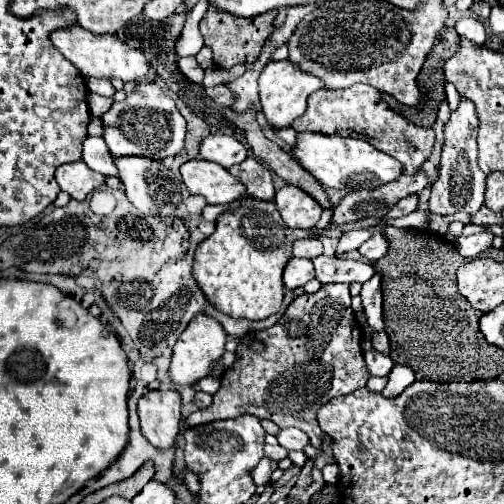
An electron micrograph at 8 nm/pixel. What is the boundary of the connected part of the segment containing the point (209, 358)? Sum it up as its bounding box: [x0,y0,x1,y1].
[169,314,227,386]

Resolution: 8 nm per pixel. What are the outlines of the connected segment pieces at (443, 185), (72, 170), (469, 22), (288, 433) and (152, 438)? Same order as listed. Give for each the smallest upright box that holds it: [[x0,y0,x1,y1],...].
[[429,96,485,214],[55,160,105,200],[455,18,487,44],[277,428,309,450],[139,390,181,450]]

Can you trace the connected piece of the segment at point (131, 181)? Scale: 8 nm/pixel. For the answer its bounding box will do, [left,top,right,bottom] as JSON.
[115,156,181,216]

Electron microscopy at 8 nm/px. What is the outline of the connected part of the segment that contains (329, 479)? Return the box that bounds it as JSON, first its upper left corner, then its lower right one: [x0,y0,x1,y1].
[323,464,341,486]

